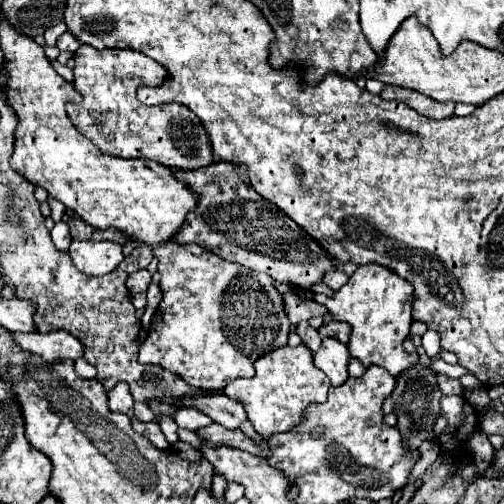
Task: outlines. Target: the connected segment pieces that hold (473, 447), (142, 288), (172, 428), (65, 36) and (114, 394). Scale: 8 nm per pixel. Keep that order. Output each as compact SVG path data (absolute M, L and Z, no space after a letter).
M475 432L469 438L469 450L473 452L473 458L475 458L475 464L477 464L477 476L481 476L483 470L489 468L489 464L493 460L493 454L495 454L487 434L485 432Z
M147 268L133 272L129 276L129 280L127 280L127 288L129 288L131 294L135 294L135 292L147 292L149 284L151 284L151 272Z
M161 418L161 420L159 420L159 426L161 426L167 442L169 442L171 446L177 444L179 436L177 436L177 424L175 424L175 420L173 420L173 418Z
M63 32L63 34L59 36L59 40L57 40L57 48L59 48L59 50L75 52L79 46L81 46L81 42L79 42L75 36L71 36L69 32Z
M117 384L113 390L107 392L109 396L109 410L111 412L123 412L127 416L133 416L133 398L129 394L127 384Z

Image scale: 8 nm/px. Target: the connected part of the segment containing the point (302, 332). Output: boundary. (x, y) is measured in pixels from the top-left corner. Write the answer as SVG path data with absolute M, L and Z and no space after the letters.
M299 322L295 332L301 336L303 344L305 344L313 354L319 350L319 346L321 346L321 334L319 334L309 322Z

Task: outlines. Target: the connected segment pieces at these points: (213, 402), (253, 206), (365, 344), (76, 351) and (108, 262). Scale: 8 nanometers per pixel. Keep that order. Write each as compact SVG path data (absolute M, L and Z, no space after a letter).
M201 392L197 396L185 396L179 406L193 406L197 410L203 410L207 416L213 418L213 422L229 428L239 430L243 422L247 422L247 412L243 410L243 404L227 398L221 392Z
M221 160L197 170L175 170L175 176L201 196L197 210L187 214L187 222L175 236L175 242L195 242L209 252L221 254L229 262L267 272L277 282L295 284L303 290L311 290L317 282L323 282L323 276L335 268L335 260L315 238L253 190L247 174L243 174L243 166Z
M363 264L355 270L349 282L335 292L333 298L314 293L313 299L327 306L327 310L333 314L333 320L351 324L351 338L347 348L351 356L363 362L363 366L375 364L397 376L417 362L415 354L407 354L401 346L403 340L409 336L409 326L413 322L413 286L405 278L399 278L385 266Z
M57 330L51 334L11 332L11 336L23 350L45 358L45 362L77 360L83 356L83 346L79 344L79 340L71 338L71 334L65 330Z
M73 240L69 246L69 256L73 264L89 276L105 276L123 260L121 244L111 240Z

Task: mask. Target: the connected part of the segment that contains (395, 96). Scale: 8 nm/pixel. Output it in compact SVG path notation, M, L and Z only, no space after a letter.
M385 86L385 90L379 94L383 100L401 100L407 106L415 108L419 114L433 118L433 120L443 120L453 116L455 102L435 102L433 98L427 98L415 90L407 88L397 88L397 86Z

